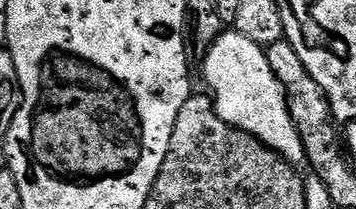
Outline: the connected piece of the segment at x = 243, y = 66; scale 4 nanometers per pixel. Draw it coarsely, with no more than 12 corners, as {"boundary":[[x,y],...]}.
{"boundary":[[224,32],[201,73],[225,124],[306,163],[264,47]]}

